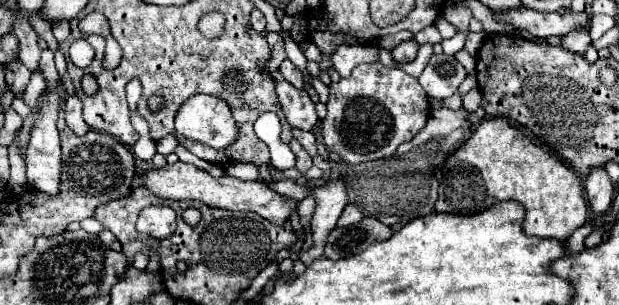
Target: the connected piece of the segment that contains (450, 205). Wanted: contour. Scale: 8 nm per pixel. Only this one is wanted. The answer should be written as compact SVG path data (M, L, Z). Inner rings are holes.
M490 118L482 120L472 132L472 136L444 162L444 178L440 182L438 200L434 208L436 212L448 214L476 214L502 200L516 200L524 204L524 232L530 236L538 234L540 238L568 240L572 232L586 222L588 206L582 190L582 178L576 176L576 172L566 162L556 158L552 152L548 154L544 148L534 144L520 128L512 126L506 118Z

